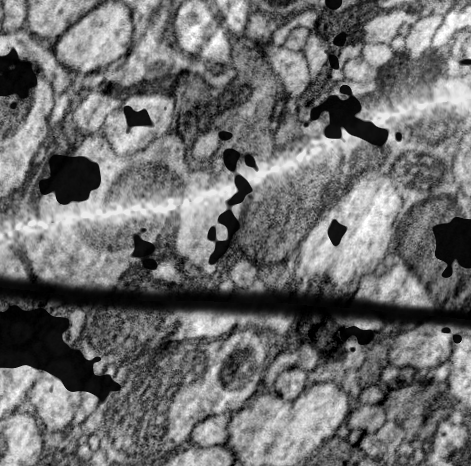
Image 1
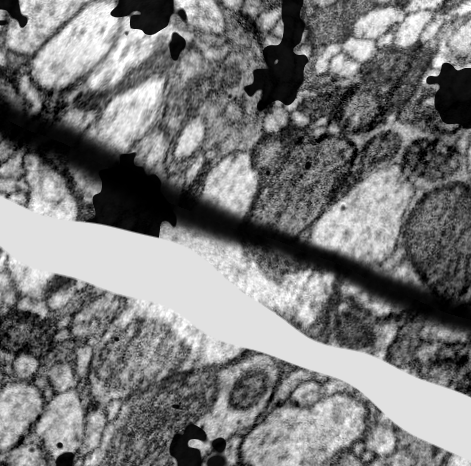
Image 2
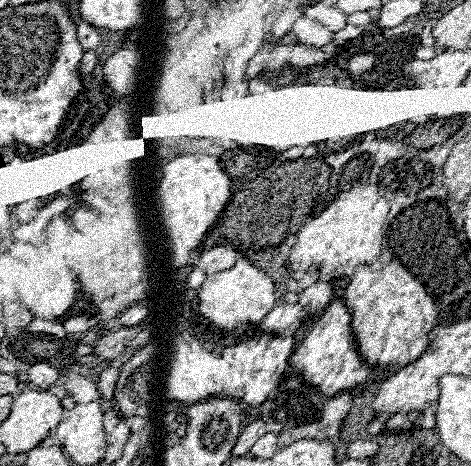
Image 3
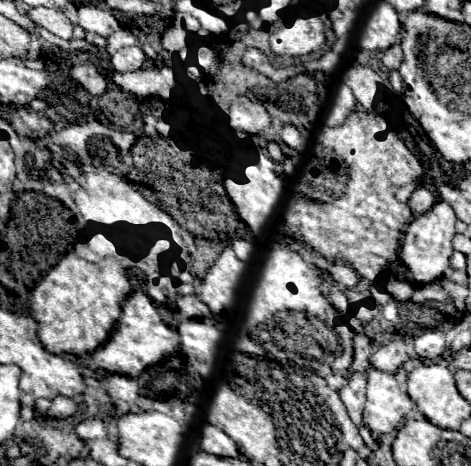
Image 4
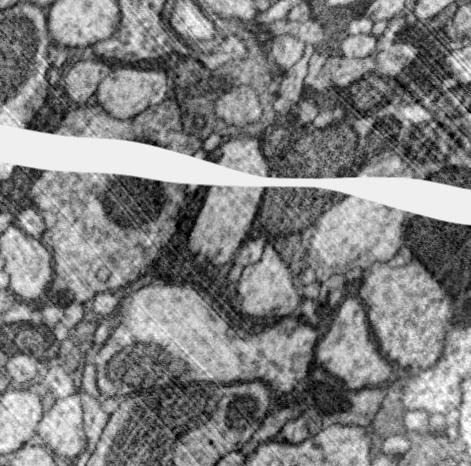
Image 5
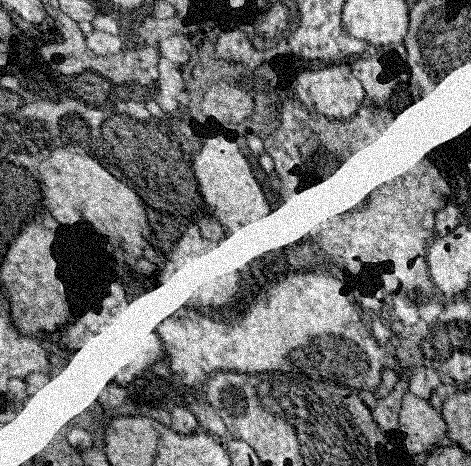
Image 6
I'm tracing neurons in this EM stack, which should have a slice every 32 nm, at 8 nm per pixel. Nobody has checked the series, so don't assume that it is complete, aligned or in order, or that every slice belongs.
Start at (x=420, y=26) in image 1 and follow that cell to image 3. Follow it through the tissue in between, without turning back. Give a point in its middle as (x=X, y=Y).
(x=392, y=13)

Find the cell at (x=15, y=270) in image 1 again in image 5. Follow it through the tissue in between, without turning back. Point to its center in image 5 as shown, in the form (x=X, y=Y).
(x=26, y=260)

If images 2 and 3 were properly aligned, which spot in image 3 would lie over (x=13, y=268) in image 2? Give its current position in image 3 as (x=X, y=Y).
(x=23, y=299)

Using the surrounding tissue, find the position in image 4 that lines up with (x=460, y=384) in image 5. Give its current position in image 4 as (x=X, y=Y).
(x=19, y=370)

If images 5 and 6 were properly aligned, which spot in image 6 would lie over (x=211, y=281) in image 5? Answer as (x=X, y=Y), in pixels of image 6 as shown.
(x=265, y=271)

